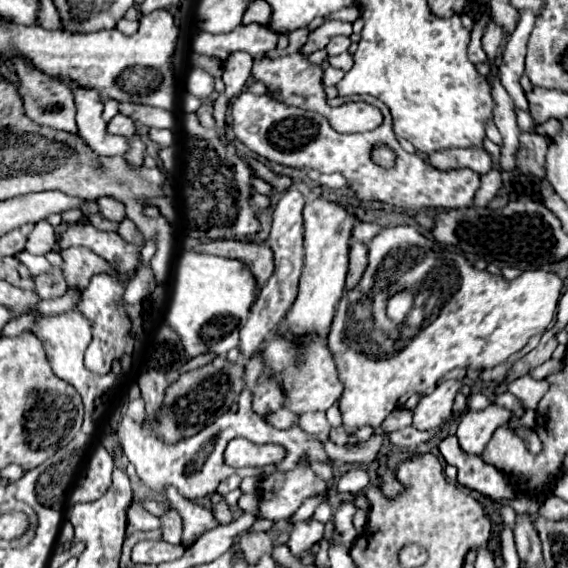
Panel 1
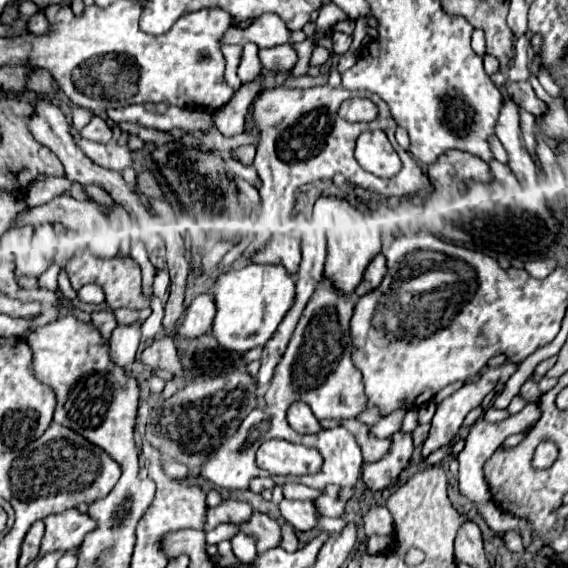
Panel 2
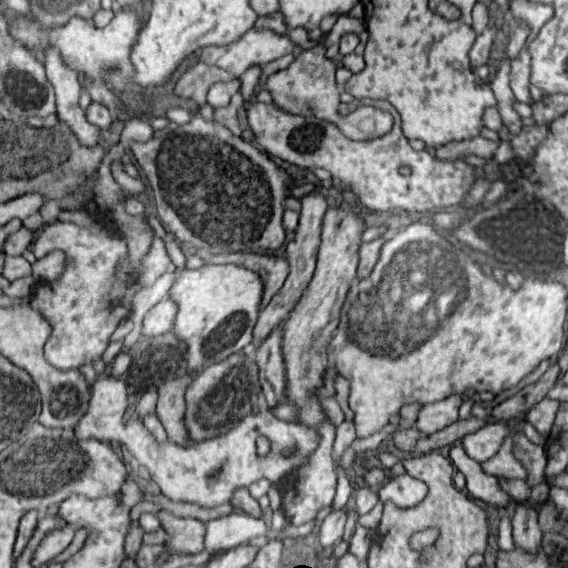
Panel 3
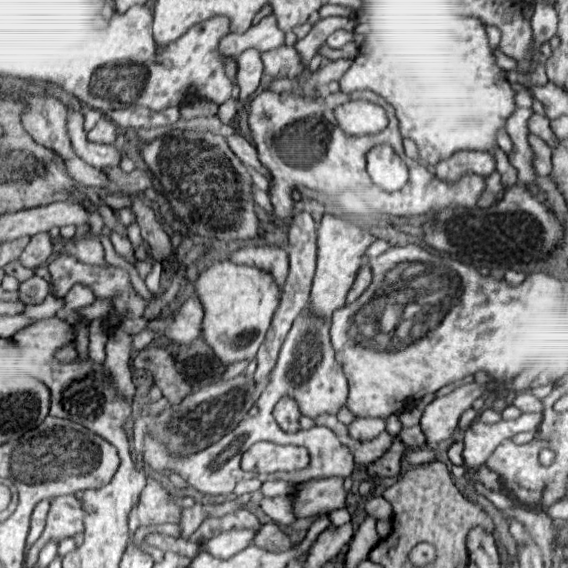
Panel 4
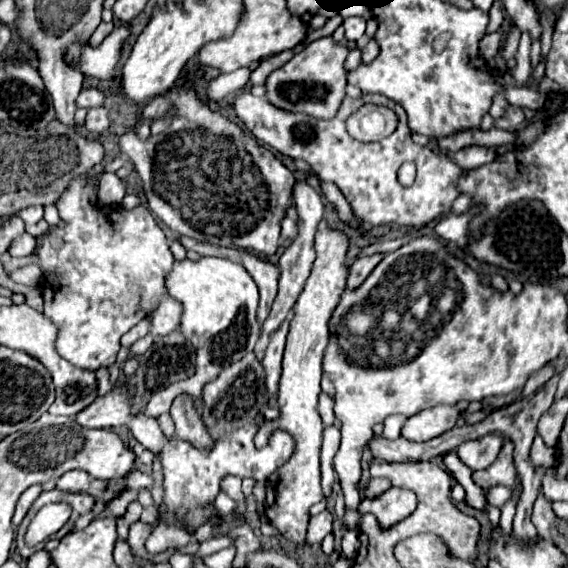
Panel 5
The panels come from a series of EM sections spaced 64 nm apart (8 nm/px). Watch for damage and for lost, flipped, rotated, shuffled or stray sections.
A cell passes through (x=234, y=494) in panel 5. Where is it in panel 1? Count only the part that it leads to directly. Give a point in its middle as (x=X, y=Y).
(x=220, y=511)

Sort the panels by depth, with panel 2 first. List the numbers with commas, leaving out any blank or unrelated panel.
2, 4, 1, 3, 5

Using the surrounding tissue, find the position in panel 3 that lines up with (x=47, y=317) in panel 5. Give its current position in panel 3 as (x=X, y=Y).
(x=32, y=315)

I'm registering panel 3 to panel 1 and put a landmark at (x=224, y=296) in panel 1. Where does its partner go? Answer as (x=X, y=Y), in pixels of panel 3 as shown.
(x=241, y=301)

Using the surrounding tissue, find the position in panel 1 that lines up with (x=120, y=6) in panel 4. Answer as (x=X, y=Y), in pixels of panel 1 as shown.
(x=147, y=7)

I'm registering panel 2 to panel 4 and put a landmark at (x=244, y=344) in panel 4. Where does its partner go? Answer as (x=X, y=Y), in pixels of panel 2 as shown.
(x=248, y=337)

